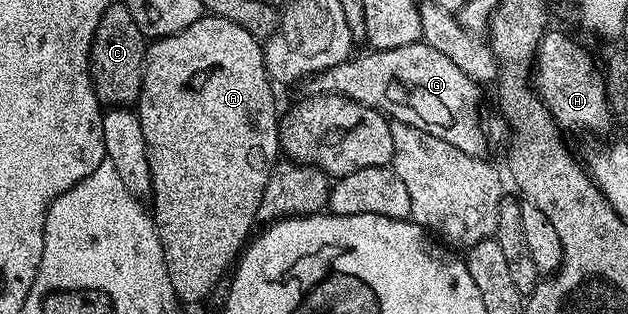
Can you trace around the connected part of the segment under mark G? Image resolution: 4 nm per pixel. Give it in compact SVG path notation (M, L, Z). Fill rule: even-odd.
M424 40L412 42L403 48L390 50L370 49L362 58L350 56L340 62L334 70L325 70L308 79L308 93L313 96L338 94L341 98L350 98L352 102L363 104L372 110L379 110L386 116L392 116L403 124L411 124L415 128L423 128L431 132L431 136L439 136L439 140L447 140L447 144L455 144L459 152L467 152L476 158L482 157L485 150L485 130L477 119L477 101L481 98L482 87L469 79L447 56L435 52Z

